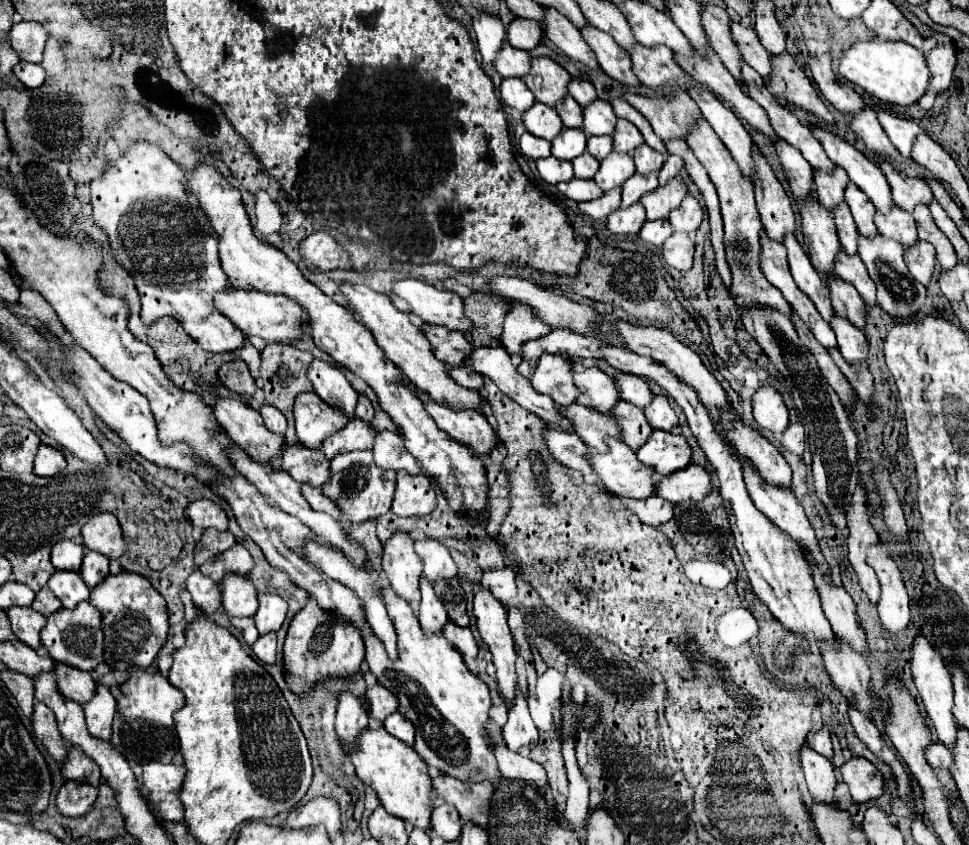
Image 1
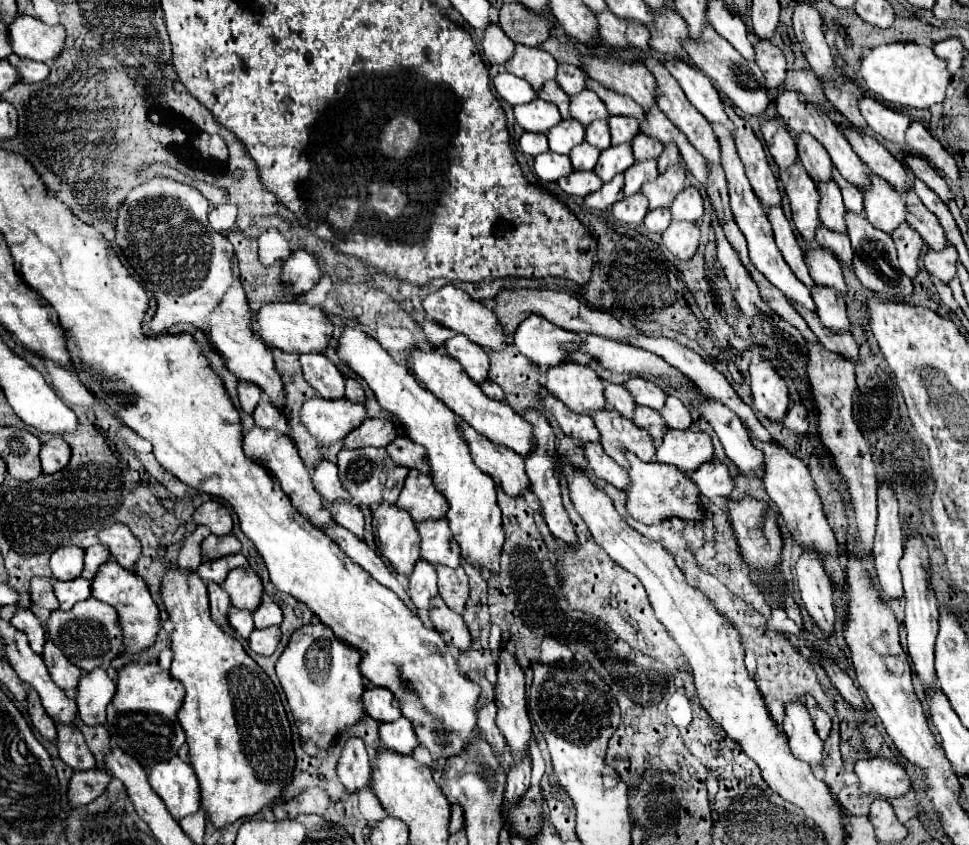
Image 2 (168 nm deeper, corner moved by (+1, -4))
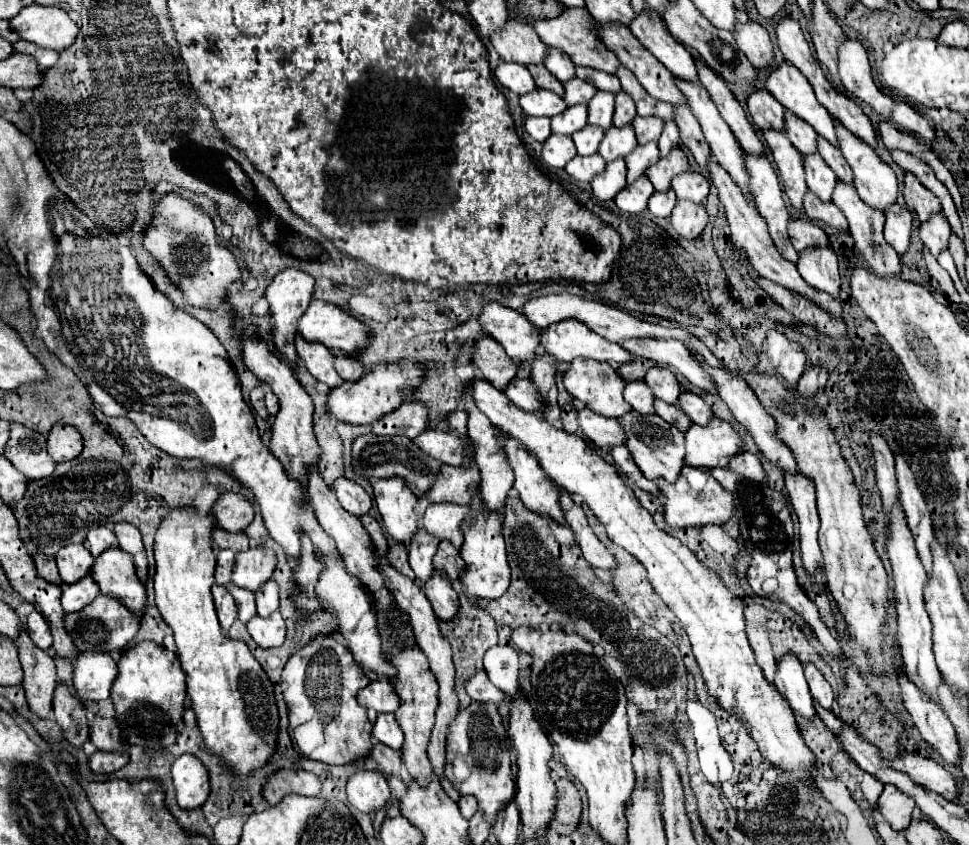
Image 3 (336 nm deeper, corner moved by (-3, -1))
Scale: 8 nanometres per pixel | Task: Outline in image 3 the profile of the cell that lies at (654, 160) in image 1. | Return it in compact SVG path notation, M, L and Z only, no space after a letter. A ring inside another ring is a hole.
M637 115L631 125L635 127L637 141L647 143L647 141L657 141L659 133L663 131L663 121L659 117L641 117Z

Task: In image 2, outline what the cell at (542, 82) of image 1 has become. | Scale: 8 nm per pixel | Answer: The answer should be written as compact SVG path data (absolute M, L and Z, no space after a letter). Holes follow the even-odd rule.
M515 46L515 56L507 62L507 72L527 80L535 92L543 88L545 82L555 80L557 62L555 58L541 48L523 48Z

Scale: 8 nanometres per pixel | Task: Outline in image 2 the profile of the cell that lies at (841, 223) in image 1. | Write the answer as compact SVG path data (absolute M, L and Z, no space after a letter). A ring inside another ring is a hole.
M835 182L831 184L823 184L823 188L819 188L821 194L821 204L819 204L819 214L821 214L821 222L839 234L847 234L847 224L845 224L845 204L839 192L839 186Z

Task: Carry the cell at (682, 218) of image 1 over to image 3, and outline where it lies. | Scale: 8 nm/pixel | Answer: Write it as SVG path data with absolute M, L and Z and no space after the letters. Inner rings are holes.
M685 171L673 177L671 187L677 193L677 199L687 199L695 203L703 203L707 193L709 193L709 179L697 171Z

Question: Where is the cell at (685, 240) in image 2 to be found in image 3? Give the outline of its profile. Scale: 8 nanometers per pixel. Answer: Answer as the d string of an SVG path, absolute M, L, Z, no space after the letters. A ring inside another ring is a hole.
M677 201L675 209L671 213L671 223L679 235L683 235L687 239L699 237L707 225L705 205L691 203L691 201Z

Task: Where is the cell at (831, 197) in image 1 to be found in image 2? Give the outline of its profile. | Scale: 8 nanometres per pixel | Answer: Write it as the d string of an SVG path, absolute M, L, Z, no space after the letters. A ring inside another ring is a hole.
M801 134L797 140L797 146L799 146L799 160L815 182L833 180L833 176L831 176L833 162L831 162L827 150L813 136Z

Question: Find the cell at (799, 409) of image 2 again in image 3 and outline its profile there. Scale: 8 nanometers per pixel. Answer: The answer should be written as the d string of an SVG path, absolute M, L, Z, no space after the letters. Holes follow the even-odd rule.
M811 365L811 367L801 375L801 379L799 379L799 383L797 383L797 389L799 389L799 393L801 393L803 397L809 399L813 393L823 391L827 377L829 377L829 373L827 373L827 369L825 369L823 365Z

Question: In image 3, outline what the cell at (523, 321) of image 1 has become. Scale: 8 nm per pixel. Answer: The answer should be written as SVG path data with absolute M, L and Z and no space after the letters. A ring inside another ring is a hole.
M575 319L561 321L559 325L551 325L551 329L541 331L541 345L547 353L565 363L573 361L575 357L607 361L615 367L633 361L633 355L625 351L619 343L603 339Z

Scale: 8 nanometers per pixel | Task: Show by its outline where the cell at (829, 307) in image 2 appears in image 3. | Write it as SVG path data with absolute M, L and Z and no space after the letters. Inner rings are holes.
M831 245L827 247L807 247L799 251L797 261L799 275L819 291L825 291L833 297L839 297L839 267L837 255L833 253Z

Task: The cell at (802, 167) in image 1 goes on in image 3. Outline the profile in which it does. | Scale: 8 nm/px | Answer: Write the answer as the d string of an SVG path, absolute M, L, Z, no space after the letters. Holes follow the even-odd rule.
M755 87L747 95L747 111L759 129L777 129L783 131L783 105L761 87Z

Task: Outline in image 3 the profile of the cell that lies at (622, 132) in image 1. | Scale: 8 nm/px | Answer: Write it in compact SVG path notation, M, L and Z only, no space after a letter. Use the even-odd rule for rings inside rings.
M625 91L615 93L615 113L613 113L613 125L615 127L623 127L627 123L631 123L631 119L637 115L635 111L635 101L631 101L631 97Z

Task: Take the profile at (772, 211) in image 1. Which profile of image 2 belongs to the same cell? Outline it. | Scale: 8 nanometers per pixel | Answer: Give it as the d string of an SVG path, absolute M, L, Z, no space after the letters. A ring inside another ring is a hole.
M725 102L725 112L727 112L727 116L731 118L731 122L737 128L737 134L735 134L737 154L739 154L743 166L745 166L745 174L747 174L751 186L753 186L755 196L759 198L759 202L767 210L771 206L781 206L779 184L777 184L777 178L775 178L773 170L769 168L763 144L753 134L751 126L731 108L729 102Z

